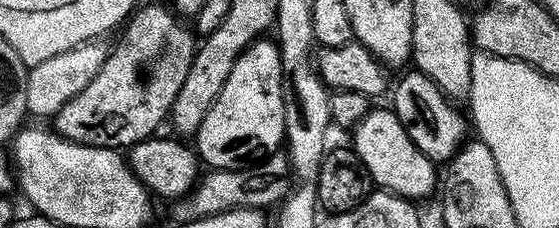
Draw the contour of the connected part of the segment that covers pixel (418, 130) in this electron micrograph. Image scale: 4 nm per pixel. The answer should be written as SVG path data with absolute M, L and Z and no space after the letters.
M418 69L405 71L394 90L392 111L400 118L401 125L407 130L409 138L422 154L435 164L449 163L451 157L461 148L468 132L468 122L465 115L455 109L442 91L431 79Z

